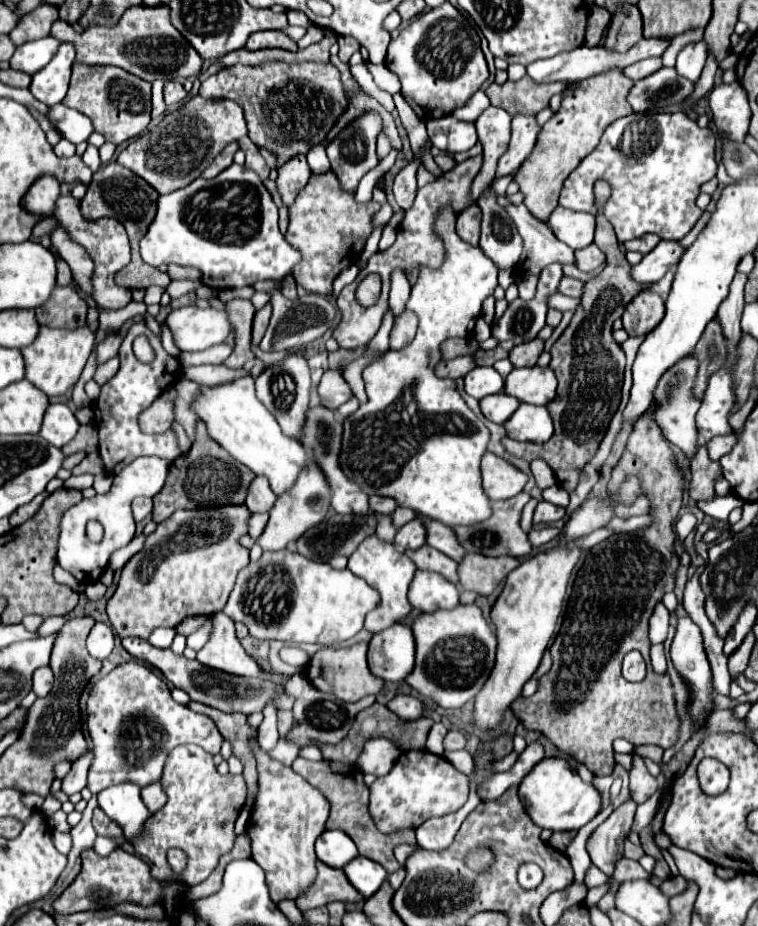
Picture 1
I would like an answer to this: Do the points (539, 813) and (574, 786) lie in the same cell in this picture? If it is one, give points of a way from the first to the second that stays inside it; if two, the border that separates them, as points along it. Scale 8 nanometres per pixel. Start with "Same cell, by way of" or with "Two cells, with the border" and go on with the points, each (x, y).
Same cell, by way of (559, 806)

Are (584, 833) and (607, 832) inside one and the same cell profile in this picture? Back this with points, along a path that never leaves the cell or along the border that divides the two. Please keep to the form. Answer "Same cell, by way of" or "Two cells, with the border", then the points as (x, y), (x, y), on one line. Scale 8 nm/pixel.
Two cells, with the border (593, 864), (587, 850), (588, 839), (598, 828), (598, 825), (601, 825), (610, 817), (615, 808)

